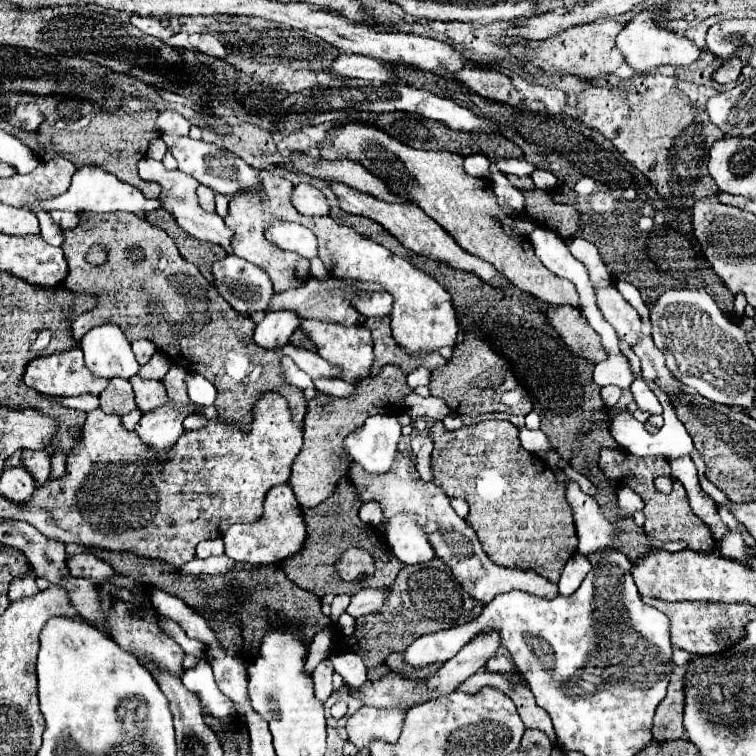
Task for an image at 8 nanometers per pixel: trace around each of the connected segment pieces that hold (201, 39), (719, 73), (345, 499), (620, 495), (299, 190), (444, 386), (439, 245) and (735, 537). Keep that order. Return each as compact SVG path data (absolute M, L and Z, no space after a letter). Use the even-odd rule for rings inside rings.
M192 34L190 36L190 46L194 50L198 50L202 54L208 54L208 56L214 56L214 58L224 58L226 56L226 48L212 34Z
M740 58L726 60L726 62L712 74L712 80L718 82L718 84L730 84L730 82L734 82L734 80L740 76L740 70L742 70Z
M346 478L340 480L336 492L328 500L324 500L322 504L318 504L312 510L304 510L304 520L306 520L306 526L308 526L308 538L306 538L304 548L296 556L286 558L282 562L282 570L286 572L286 576L292 582L296 582L300 588L306 588L306 590L314 592L316 596L324 596L324 594L348 594L348 596L354 596L364 586L366 588L388 588L392 584L392 580L396 578L398 570L402 568L400 560L396 560L396 556L392 556L392 550L388 548L388 544L380 536L380 532L376 532L370 524L364 524L358 518L358 510L360 510L360 502L356 498L354 486ZM350 546L358 546L358 548L368 550L374 556L374 562L376 562L374 576L366 578L366 582L362 582L362 584L344 582L338 576L336 568L334 568L334 562Z
M628 486L616 488L616 514L618 514L618 518L632 518L642 508L644 508L644 502L632 488L628 488Z
M296 184L292 190L292 206L300 214L308 216L328 216L330 206L326 204L326 198L320 190L316 190L310 184Z
M472 330L464 336L464 342L454 346L452 360L446 366L432 372L430 382L432 396L442 398L456 414L486 414L486 412L506 412L526 416L532 410L532 400L524 386L512 376L508 362L488 348L488 342L480 336L480 330Z
M326 182L330 186L330 190L336 194L338 198L338 204L344 212L348 214L358 214L358 216L366 216L374 222L378 222L380 226L384 226L402 246L410 248L412 252L416 254L422 254L422 256L428 256L428 258L434 258L434 260L440 260L440 262L446 262L450 264L452 268L456 270L466 270L466 272L472 272L476 274L478 278L486 280L488 284L494 284L494 286L506 286L506 278L496 270L492 268L492 264L484 262L482 258L476 258L472 254L468 254L466 250L462 250L456 240L440 226L436 224L430 216L426 216L418 206L414 204L390 204L390 202L384 202L384 200L378 200L366 192L358 192L356 188L350 188L346 184L340 184L340 182Z
M732 530L726 532L718 552L724 558L732 558L732 560L738 560L738 562L746 562L748 560L746 558L746 542L744 542L744 538L738 532L732 532Z

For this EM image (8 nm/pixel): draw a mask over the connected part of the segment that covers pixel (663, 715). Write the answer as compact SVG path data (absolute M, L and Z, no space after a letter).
M672 676L668 686L668 696L658 706L654 716L654 726L652 726L654 740L666 742L682 738L684 736L682 714L684 714L684 682Z

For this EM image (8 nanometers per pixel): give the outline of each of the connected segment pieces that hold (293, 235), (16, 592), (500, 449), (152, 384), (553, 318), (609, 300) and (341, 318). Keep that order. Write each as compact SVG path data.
M276 222L266 230L266 240L282 250L290 250L296 252L308 260L318 256L318 244L316 244L316 236L300 226L300 224L292 224L292 222Z
M28 574L26 578L18 578L16 582L11 582L8 590L8 598L12 602L20 600L20 598L32 598L36 596L38 586L36 586L36 576Z
M486 420L462 426L454 432L446 430L442 422L434 422L428 430L434 442L432 474L434 484L444 488L450 498L462 498L470 506L466 522L476 530L484 552L500 566L530 568L550 582L558 582L564 564L574 556L572 552L572 508L566 502L564 486L556 482L554 472L538 456L526 452L518 440L518 428L508 420Z
M132 376L130 384L132 384L134 394L136 394L136 406L142 412L164 406L168 402L166 388L160 380L144 380L140 376Z
M558 306L546 312L552 328L562 336L566 346L582 356L598 364L600 360L606 358L604 348L600 344L600 336L590 328L590 324L584 320L582 312L572 306Z
M612 284L596 290L596 296L598 308L602 310L604 318L614 326L616 334L630 346L634 346L642 336L642 320L638 312L624 300L624 296Z
M328 276L326 280L310 278L306 284L302 284L296 290L286 290L282 294L276 294L270 302L270 310L294 310L300 318L314 318L322 322L336 322L342 326L354 326L354 324L362 324L366 318L352 304L352 298L356 294L358 290L354 290L352 282L344 284L344 280L338 280L334 276Z

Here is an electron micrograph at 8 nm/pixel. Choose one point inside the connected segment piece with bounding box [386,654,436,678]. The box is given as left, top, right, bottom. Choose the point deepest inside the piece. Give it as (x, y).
(395, 661)

